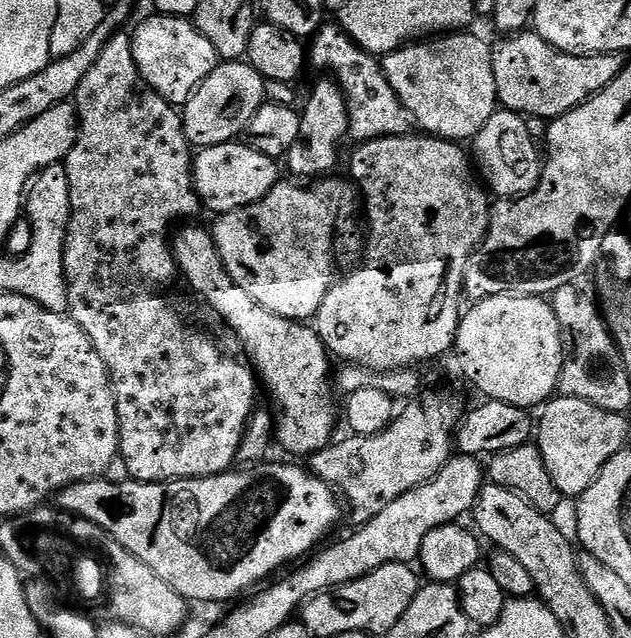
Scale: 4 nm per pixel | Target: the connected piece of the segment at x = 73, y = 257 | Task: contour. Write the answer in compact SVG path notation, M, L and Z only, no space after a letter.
M127 31L116 32L109 40L107 40L107 46L101 51L101 55L97 55L97 63L93 63L93 67L89 67L88 73L85 75L85 79L81 79L79 84L79 90L75 93L73 98L73 104L77 110L77 136L75 138L75 145L69 151L69 155L65 158L65 166L67 168L68 179L69 179L69 191L71 192L71 221L68 224L67 241L64 243L64 275L67 277L67 293L68 293L68 310L71 320L76 321L81 327L81 331L85 331L85 335L93 343L93 347L97 351L97 355L101 355L101 359L105 363L107 368L107 376L111 378L111 390L115 396L115 407L117 409L117 419L119 420L119 451L118 456L123 457L123 465L127 468L126 476L136 481L178 481L180 479L186 479L189 477L212 477L218 473L228 472L236 464L239 447L241 445L241 439L243 438L243 432L247 428L247 420L251 417L252 413L257 407L255 402L255 385L257 389L257 377L254 372L242 360L233 361L231 358L226 357L221 350L215 346L215 341L211 337L206 337L199 329L194 329L189 322L183 321L183 317L162 297L162 293L174 283L175 277L177 281L177 266L175 264L175 255L173 252L173 241L171 224L174 221L178 223L186 222L188 219L195 219L198 213L201 213L201 202L199 196L195 194L195 179L193 176L193 146L188 141L185 134L183 134L183 118L180 110L176 106L170 105L164 97L157 95L149 87L149 83L145 83L145 79L141 75L141 71L135 66L135 60L133 59L133 51L131 50L131 38L132 34Z

